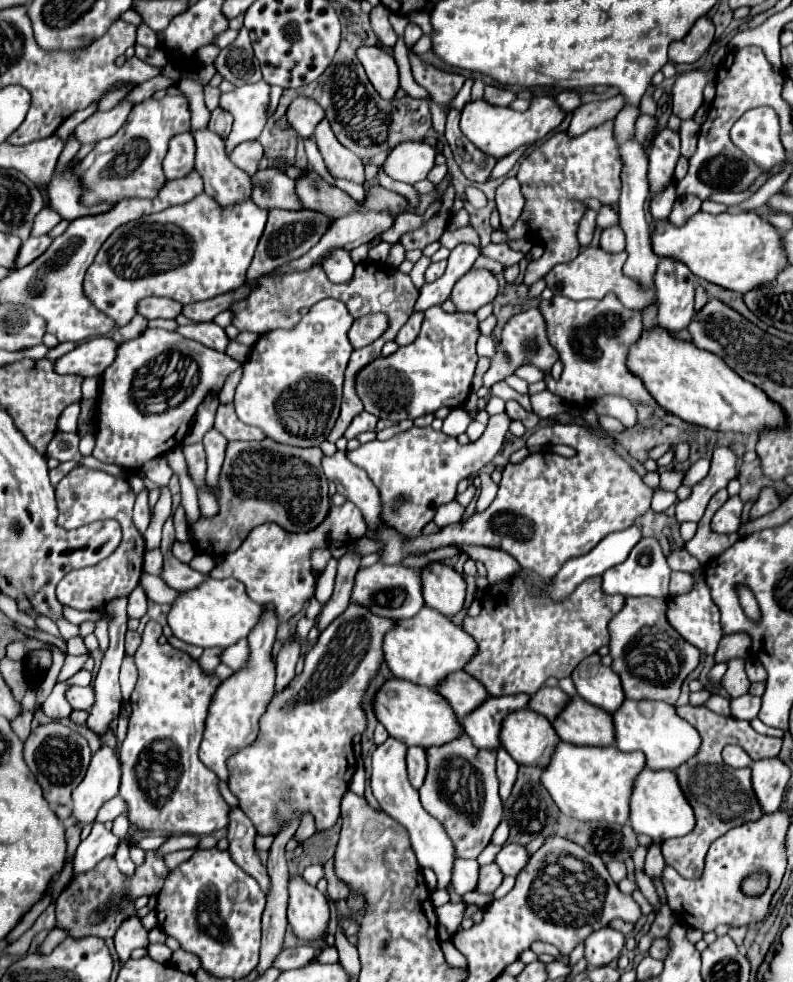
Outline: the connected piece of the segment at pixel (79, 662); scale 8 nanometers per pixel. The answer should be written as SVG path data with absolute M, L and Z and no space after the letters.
M85 654L85 656L67 656L65 662L63 662L63 668L61 668L59 676L57 676L57 682L69 680L75 672L79 672L83 668L83 664L85 664L87 658L89 658L89 654Z

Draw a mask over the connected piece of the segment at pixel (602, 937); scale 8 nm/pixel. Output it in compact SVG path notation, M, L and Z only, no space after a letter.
M609 926L593 932L587 940L585 940L585 958L589 964L593 966L605 966L609 964L613 958L617 958L623 950L623 940L625 936Z

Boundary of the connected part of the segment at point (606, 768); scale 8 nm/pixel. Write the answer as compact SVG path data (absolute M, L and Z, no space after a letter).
M559 742L549 766L541 774L543 788L565 816L577 820L605 820L625 824L629 820L629 796L635 776L645 768L643 752L621 752L615 746L575 746Z

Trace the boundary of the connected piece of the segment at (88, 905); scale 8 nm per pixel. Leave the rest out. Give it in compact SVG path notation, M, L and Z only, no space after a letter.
M145 852L145 862L141 866L135 866L133 876L121 874L115 856L107 856L93 870L77 874L61 892L61 896L57 898L57 928L67 930L71 938L113 938L115 930L119 930L119 926L127 918L137 916L133 902L139 896L157 894L167 874L169 868L165 866L165 860L159 858L155 852Z

